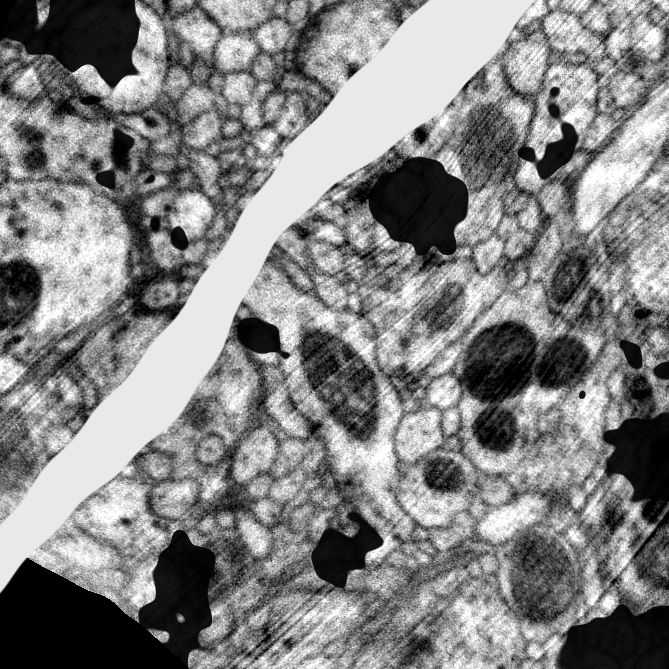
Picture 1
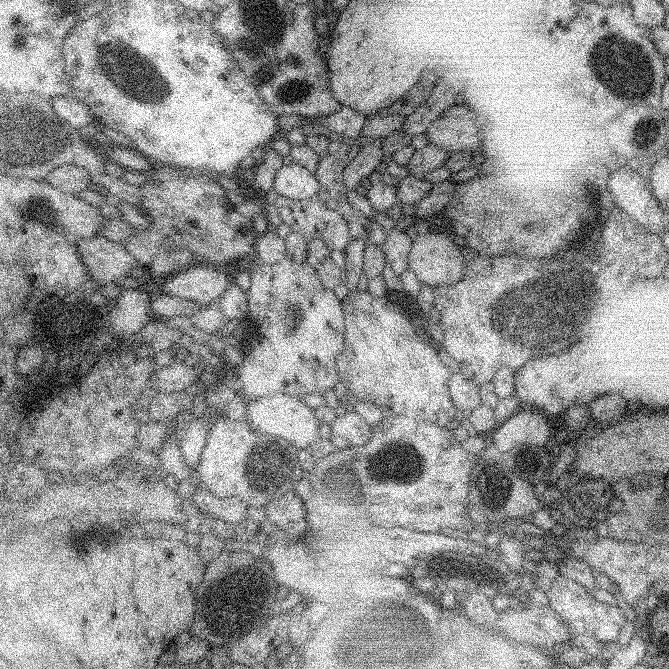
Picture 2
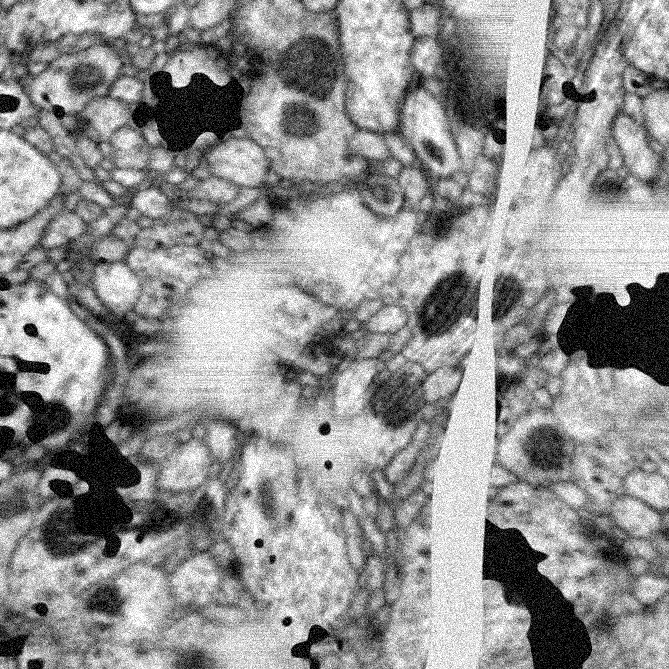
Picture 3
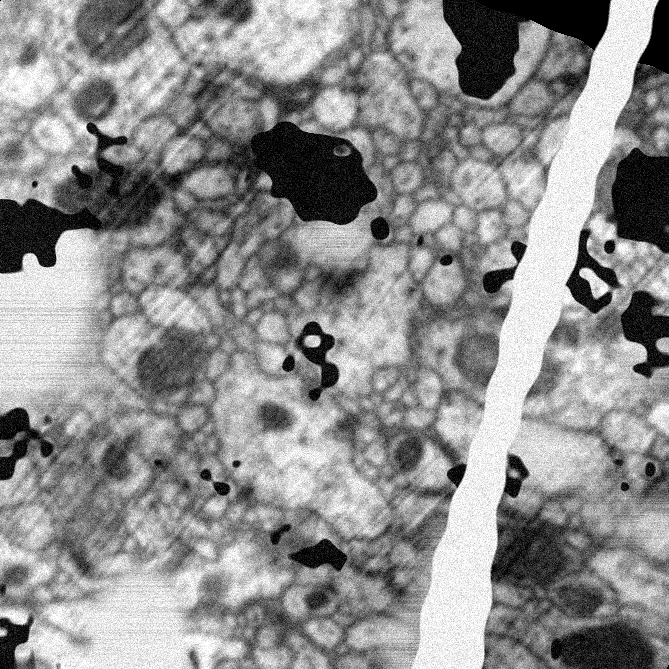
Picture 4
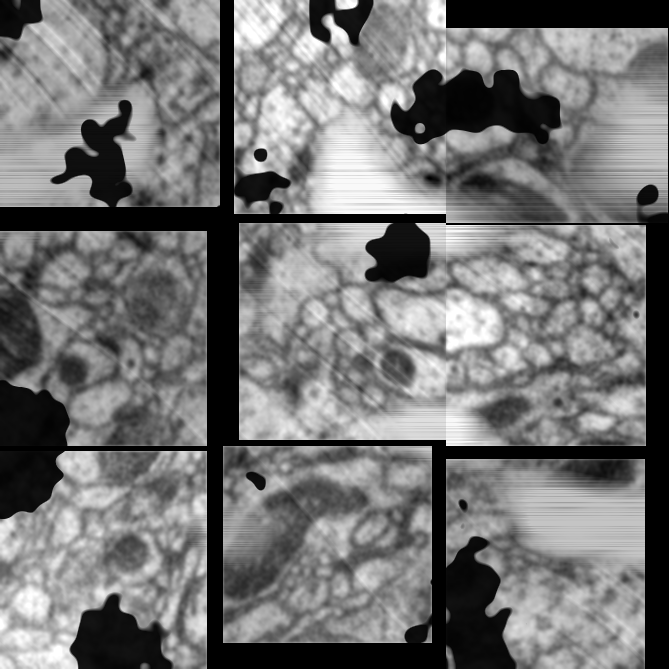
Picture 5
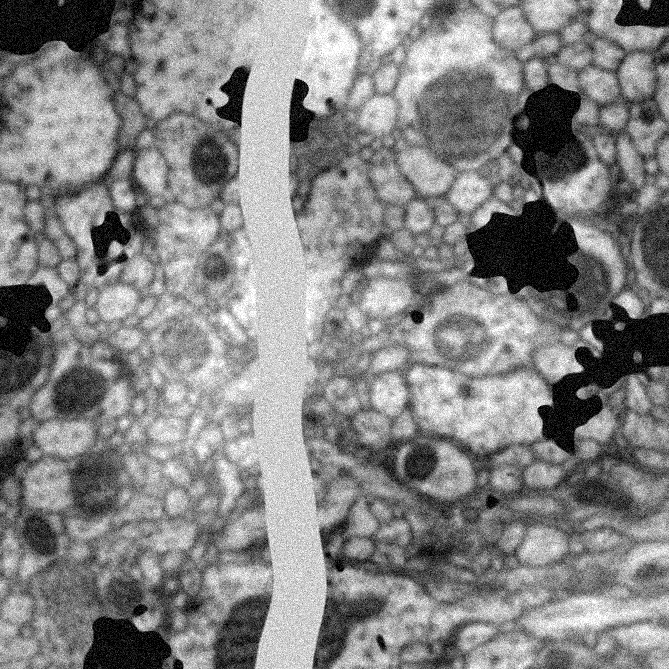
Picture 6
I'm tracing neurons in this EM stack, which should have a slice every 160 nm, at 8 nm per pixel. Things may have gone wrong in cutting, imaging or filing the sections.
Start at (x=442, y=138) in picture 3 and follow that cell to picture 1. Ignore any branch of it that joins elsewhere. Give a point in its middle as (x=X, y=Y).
(x=554, y=195)

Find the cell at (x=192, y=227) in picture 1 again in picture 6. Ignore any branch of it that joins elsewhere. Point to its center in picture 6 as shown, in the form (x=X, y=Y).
(x=152, y=173)

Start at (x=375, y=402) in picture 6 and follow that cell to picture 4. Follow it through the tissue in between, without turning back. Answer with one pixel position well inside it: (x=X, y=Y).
(x=430, y=392)

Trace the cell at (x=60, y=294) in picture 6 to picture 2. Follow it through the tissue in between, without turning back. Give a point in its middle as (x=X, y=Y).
(x=109, y=259)

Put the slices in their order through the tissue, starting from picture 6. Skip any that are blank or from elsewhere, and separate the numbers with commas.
6, 5, 4, 3, 2, 1

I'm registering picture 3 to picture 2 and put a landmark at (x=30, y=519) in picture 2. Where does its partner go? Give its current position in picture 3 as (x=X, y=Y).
(x=359, y=660)

